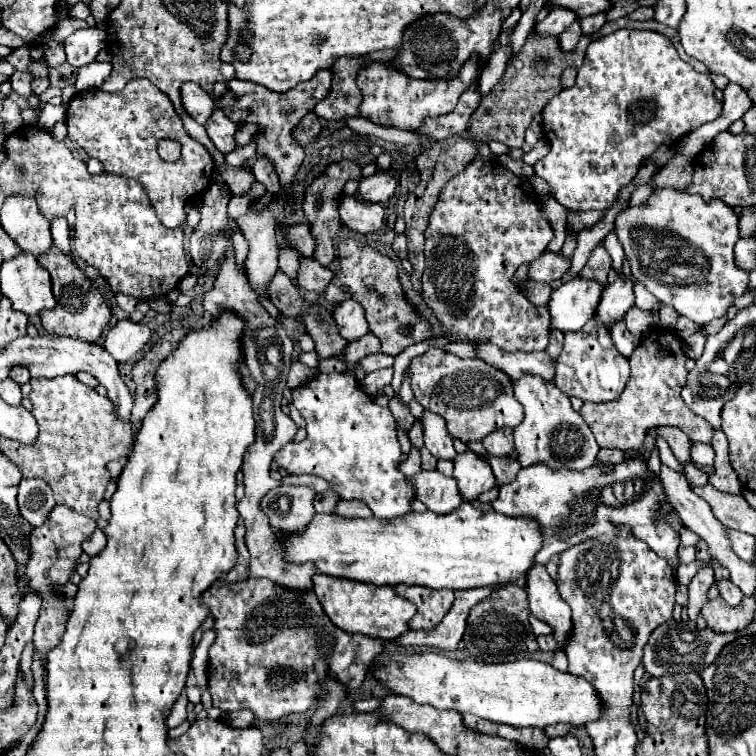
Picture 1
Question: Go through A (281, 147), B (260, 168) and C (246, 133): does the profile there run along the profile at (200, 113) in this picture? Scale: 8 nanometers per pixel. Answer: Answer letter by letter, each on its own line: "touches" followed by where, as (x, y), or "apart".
A: touches (213, 98)
B: apart
C: apart

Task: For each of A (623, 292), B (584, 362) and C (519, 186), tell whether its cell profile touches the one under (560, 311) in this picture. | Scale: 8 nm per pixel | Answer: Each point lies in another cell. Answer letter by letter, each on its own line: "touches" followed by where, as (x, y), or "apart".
A: touches (599, 301)
B: touches (580, 328)
C: touches (549, 316)

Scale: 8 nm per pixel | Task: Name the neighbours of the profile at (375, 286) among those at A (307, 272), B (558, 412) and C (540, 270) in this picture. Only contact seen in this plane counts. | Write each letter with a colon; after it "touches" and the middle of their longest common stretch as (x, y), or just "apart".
A: touches (328, 283)
B: apart
C: apart

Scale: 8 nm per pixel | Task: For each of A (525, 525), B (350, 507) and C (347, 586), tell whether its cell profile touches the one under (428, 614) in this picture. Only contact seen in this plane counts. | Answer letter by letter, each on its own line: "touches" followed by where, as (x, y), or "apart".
A: touches (424, 586)
B: apart
C: touches (410, 601)

